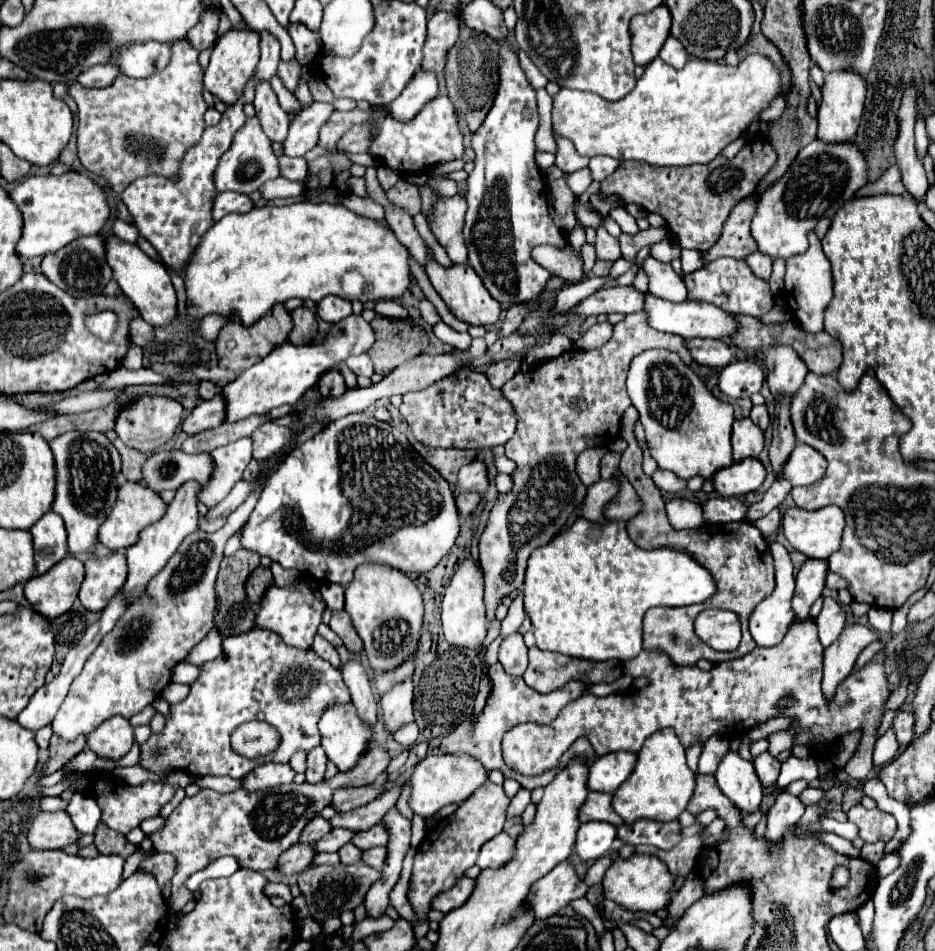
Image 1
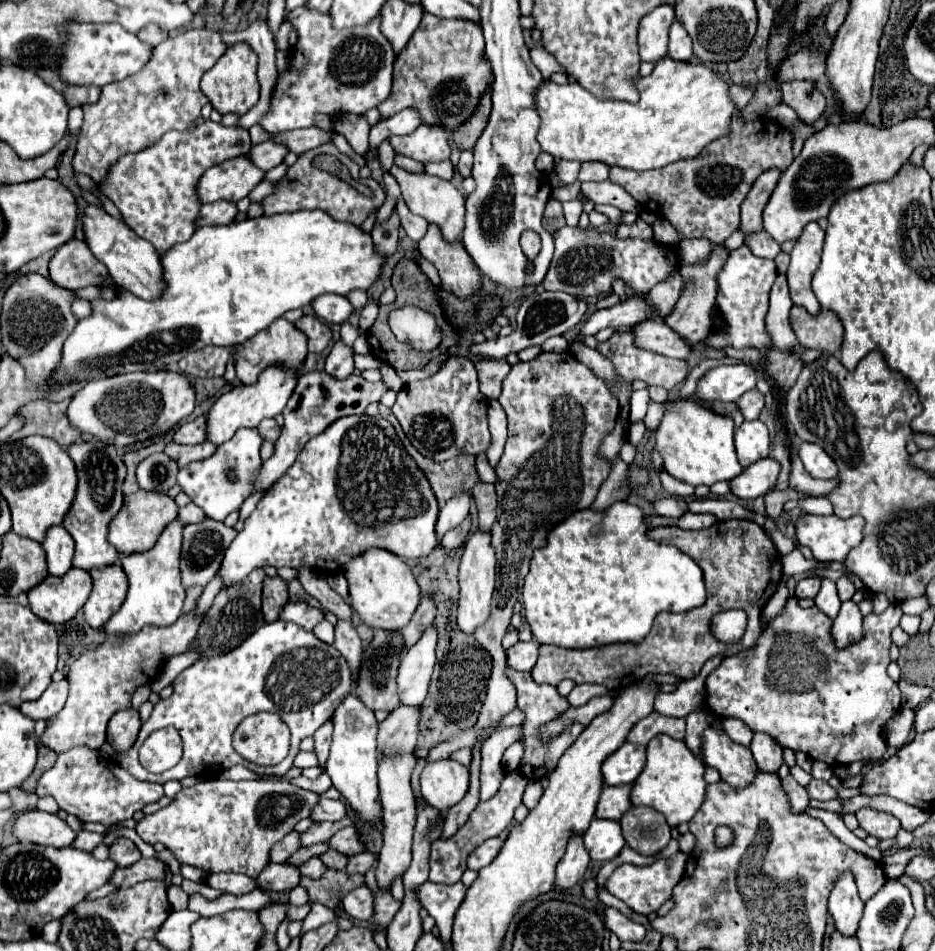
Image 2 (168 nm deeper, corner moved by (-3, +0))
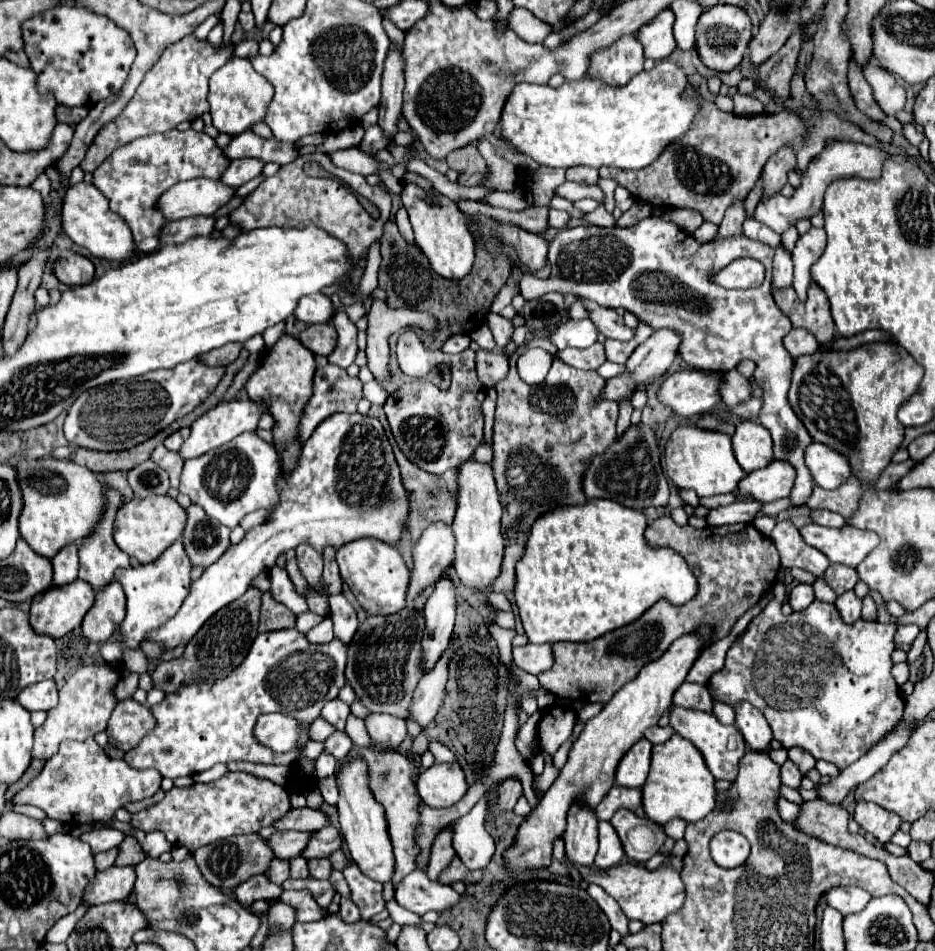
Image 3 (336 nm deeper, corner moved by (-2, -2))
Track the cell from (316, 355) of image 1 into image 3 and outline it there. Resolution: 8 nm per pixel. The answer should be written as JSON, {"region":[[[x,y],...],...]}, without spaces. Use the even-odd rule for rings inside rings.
{"region":[[[228,400],[228,402],[220,402],[216,404],[212,410],[208,410],[204,416],[200,416],[194,424],[192,424],[192,432],[190,438],[186,440],[186,444],[180,448],[180,454],[188,460],[188,458],[196,458],[202,456],[208,450],[214,450],[226,442],[230,442],[232,438],[236,438],[238,434],[246,432],[246,430],[256,430],[258,422],[262,418],[262,414],[266,414],[266,402],[250,402],[246,400]]]}

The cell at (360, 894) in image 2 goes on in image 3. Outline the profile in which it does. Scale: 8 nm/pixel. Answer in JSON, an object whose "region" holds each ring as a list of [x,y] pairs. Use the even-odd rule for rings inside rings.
{"region":[[[354,862],[344,870],[346,872],[342,872],[342,874],[344,874],[344,878],[346,878],[348,886],[350,886],[350,898],[360,908],[362,918],[370,920],[374,914],[382,912],[386,908],[384,906],[384,898],[382,898],[382,884],[366,878],[356,868]]]}

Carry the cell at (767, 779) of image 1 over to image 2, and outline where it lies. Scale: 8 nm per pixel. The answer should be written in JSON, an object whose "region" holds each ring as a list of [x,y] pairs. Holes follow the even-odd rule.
{"region":[[[755,732],[749,748],[761,770],[777,772],[783,764],[783,748],[779,746],[779,742],[775,742],[775,738],[771,738],[765,732]]]}

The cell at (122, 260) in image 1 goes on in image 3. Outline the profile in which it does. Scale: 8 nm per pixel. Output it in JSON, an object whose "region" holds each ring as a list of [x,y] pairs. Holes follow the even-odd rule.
{"region":[[[80,182],[66,190],[62,202],[62,226],[64,232],[72,238],[72,242],[90,250],[94,258],[122,264],[136,256],[136,248],[128,224],[108,208],[106,196],[102,196],[102,192],[98,192],[92,184]]]}

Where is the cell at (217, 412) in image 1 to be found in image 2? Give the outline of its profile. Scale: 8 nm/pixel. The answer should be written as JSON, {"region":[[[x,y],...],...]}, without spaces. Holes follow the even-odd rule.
{"region":[[[205,416],[181,424],[173,434],[173,442],[177,444],[199,444],[203,440],[205,440]]]}

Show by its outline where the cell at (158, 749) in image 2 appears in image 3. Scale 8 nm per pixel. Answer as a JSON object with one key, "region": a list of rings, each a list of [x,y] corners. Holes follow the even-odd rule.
{"region":[[[94,738],[84,742],[64,740],[60,750],[46,760],[44,770],[14,796],[14,804],[38,806],[48,814],[48,818],[56,818],[66,824],[108,822],[124,804],[154,796],[160,790],[160,782],[162,774],[158,770],[134,770],[124,760],[110,758]]]}

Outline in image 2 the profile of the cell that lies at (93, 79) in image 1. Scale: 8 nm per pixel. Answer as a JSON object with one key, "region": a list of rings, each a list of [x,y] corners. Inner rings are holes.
{"region":[[[71,86],[71,88],[67,88],[65,92],[63,92],[63,96],[65,96],[65,102],[67,102],[67,106],[69,108],[75,108],[75,106],[85,106],[85,104],[95,104],[97,100],[99,100],[99,88],[95,88],[95,86],[89,86],[89,88],[75,88],[75,86]]]}

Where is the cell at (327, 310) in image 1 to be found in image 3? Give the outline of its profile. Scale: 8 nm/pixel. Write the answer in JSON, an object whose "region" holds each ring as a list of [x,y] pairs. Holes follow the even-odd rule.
{"region":[[[318,292],[318,294],[310,294],[310,296],[304,296],[300,302],[298,302],[298,308],[294,310],[294,316],[306,324],[326,324],[334,318],[334,304],[332,300]]]}

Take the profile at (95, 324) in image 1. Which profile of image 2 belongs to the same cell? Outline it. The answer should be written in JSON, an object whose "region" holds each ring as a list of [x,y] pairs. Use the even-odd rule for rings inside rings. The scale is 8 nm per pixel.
{"region":[[[73,298],[71,302],[71,310],[77,318],[85,318],[85,314],[91,314],[91,308],[89,308],[89,302],[83,300],[83,298]]]}

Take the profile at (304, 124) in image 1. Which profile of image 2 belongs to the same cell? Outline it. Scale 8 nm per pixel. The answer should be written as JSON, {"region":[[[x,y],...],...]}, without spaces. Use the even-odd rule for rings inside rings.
{"region":[[[261,142],[261,144],[255,144],[251,146],[251,150],[247,152],[247,158],[263,172],[271,170],[273,166],[281,164],[283,158],[285,158],[285,150],[283,146],[277,146],[275,142]]]}

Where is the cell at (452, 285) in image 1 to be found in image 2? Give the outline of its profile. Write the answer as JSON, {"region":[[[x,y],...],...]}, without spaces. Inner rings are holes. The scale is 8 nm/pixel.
{"region":[[[429,224],[427,234],[419,240],[417,248],[423,254],[423,258],[427,258],[437,268],[441,288],[451,290],[459,298],[467,298],[479,292],[479,270],[473,258],[467,254],[461,240],[447,242],[441,234],[441,228]]]}

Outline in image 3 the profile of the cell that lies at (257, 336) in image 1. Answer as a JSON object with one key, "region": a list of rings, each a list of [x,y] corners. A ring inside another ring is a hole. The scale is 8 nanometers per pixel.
{"region":[[[282,334],[278,342],[266,350],[264,360],[260,366],[254,370],[250,380],[246,382],[246,392],[250,400],[266,400],[270,406],[270,414],[276,418],[276,428],[274,428],[274,448],[282,450],[282,470],[284,478],[292,472],[292,468],[298,462],[300,448],[298,448],[298,418],[302,416],[302,408],[306,406],[306,400],[312,394],[312,376],[316,370],[314,354],[294,336]]]}

